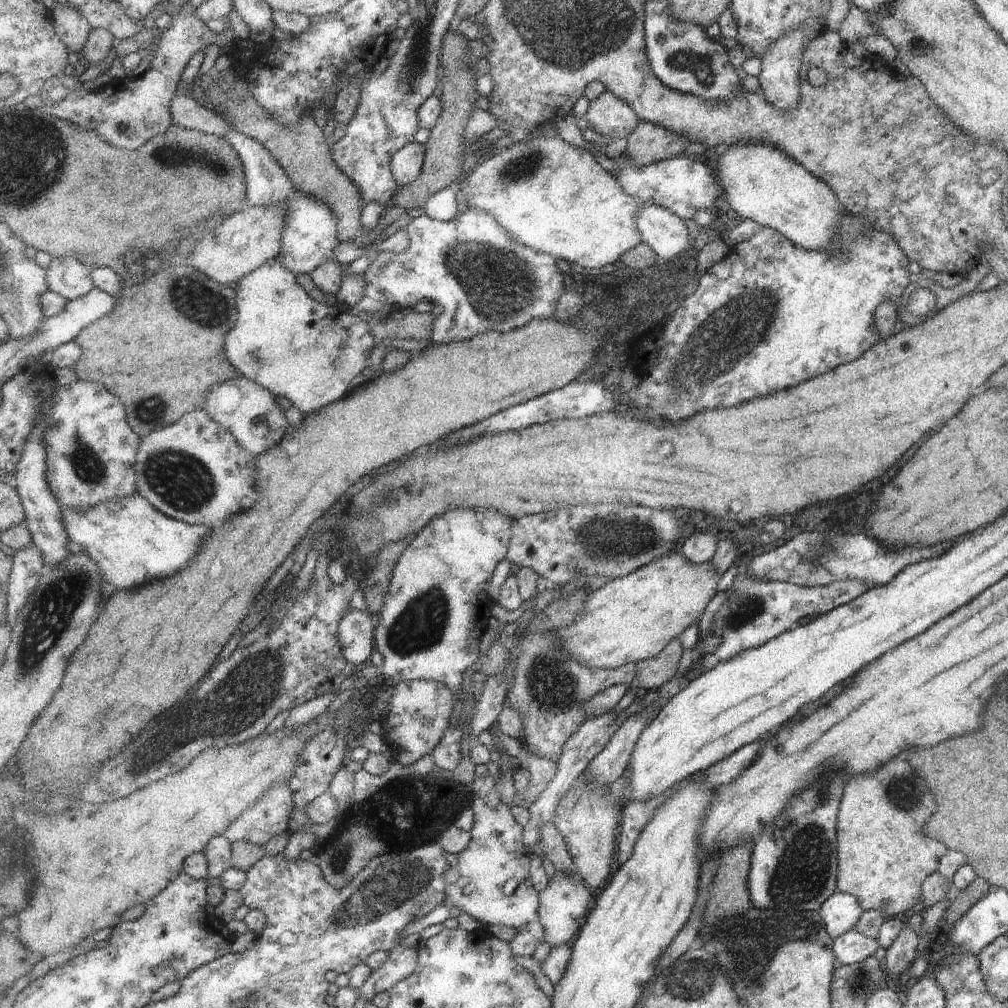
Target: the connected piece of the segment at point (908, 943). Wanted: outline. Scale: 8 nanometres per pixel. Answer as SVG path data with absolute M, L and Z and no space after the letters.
M907 922L902 924L901 932L897 938L885 949L885 973L901 974L903 970L910 967L917 954L918 931L915 928L908 928Z

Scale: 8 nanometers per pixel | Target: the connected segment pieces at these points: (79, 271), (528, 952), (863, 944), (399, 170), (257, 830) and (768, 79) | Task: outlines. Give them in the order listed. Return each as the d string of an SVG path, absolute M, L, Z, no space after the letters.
M74 256L52 259L47 272L50 290L68 301L87 296L96 287L93 270Z
M487 774L485 777L476 777L471 786L474 794L471 806L475 822L470 831L472 836L469 848L457 855L454 867L448 866L446 870L446 897L444 904L449 908L459 908L476 918L482 925L499 924L511 928L519 928L519 933L509 942L512 951L519 956L533 956L540 942L546 940L544 924L540 921L540 892L533 886L532 857L524 845L524 826L521 826L513 814L510 806L501 802L496 780Z
M854 929L832 940L833 954L842 965L858 963L873 956L877 947L876 939L864 937Z
M407 143L394 154L391 166L399 187L414 183L424 170L426 146L423 143Z
M281 783L269 789L255 806L247 809L224 835L231 844L247 841L264 847L272 838L289 832L289 816L295 806L290 786Z
M812 17L811 19L804 21L804 24L799 29L784 37L778 38L765 49L766 53L761 58L761 71L756 78L758 79L760 86L759 94L761 94L762 99L766 103L769 103L769 106L788 113L798 105L798 101L800 100L798 79L800 56L806 47L805 42L813 40L813 38L820 33L819 30L823 30L824 27L823 21L816 17Z

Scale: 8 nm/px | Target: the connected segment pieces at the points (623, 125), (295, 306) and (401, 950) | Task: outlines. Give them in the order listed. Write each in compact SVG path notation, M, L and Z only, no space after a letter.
M609 90L589 102L586 118L605 142L628 139L640 123L638 114L627 102Z
M276 258L260 269L242 278L236 288L239 320L228 334L225 350L240 376L259 383L277 396L287 398L301 408L303 414L315 414L315 408L325 408L347 394L355 376L370 366L370 350L376 347L376 338L370 332L371 324L362 321L348 304L332 306L315 302L293 274Z
M399 943L388 953L388 959L382 968L372 971L368 981L359 987L361 997L371 1001L377 994L387 993L417 970L419 959L419 947L411 948L406 943Z

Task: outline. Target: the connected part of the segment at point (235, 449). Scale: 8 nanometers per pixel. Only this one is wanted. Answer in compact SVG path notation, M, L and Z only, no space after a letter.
M205 409L187 413L175 424L140 439L141 446L134 466L138 492L163 514L190 525L207 524L213 528L217 524L229 522L235 514L241 514L243 510L248 511L257 504L257 456L243 450L236 436L211 418Z

